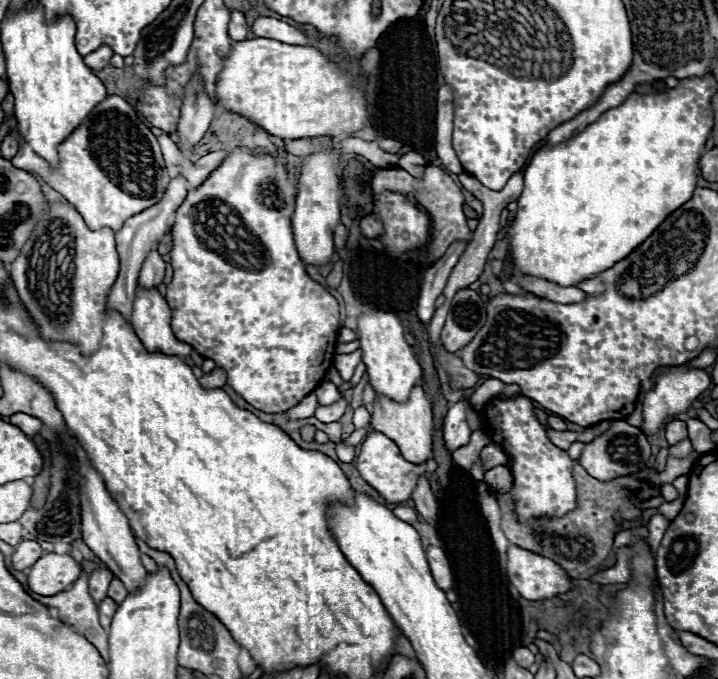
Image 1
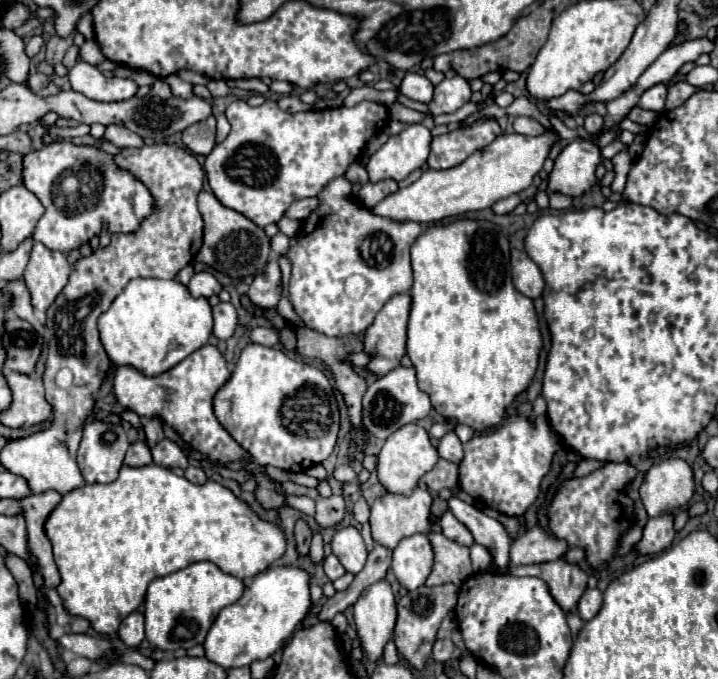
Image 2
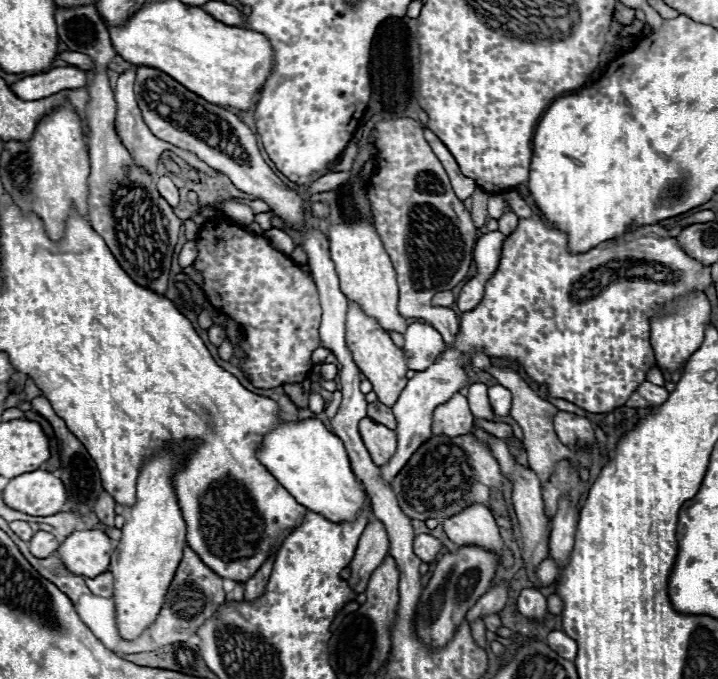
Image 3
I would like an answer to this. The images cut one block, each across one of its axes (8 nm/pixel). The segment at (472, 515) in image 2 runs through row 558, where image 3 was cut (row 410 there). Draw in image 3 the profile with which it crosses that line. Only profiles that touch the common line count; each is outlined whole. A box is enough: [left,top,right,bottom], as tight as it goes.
[488,384,512,416]

